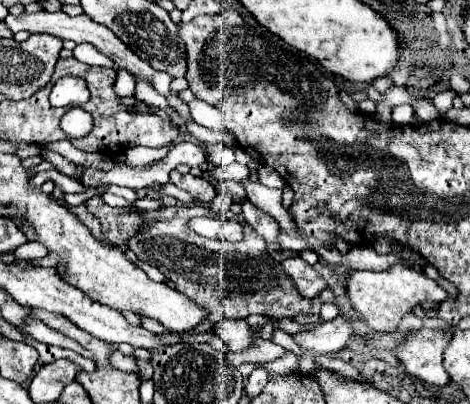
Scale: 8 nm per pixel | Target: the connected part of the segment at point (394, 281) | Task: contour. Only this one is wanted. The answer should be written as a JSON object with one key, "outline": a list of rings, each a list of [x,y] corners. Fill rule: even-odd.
{"outline":[[[395,265],[389,271],[379,271],[379,273],[351,271],[347,277],[347,293],[353,309],[363,315],[367,325],[375,331],[385,331],[385,333],[395,333],[403,315],[411,313],[419,303],[423,301],[441,303],[447,299],[447,291],[441,285],[437,285],[425,273],[405,265]]]}

